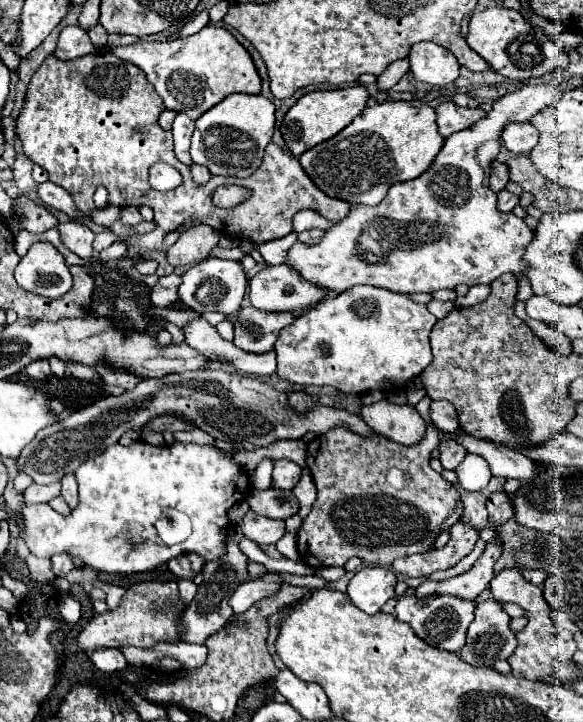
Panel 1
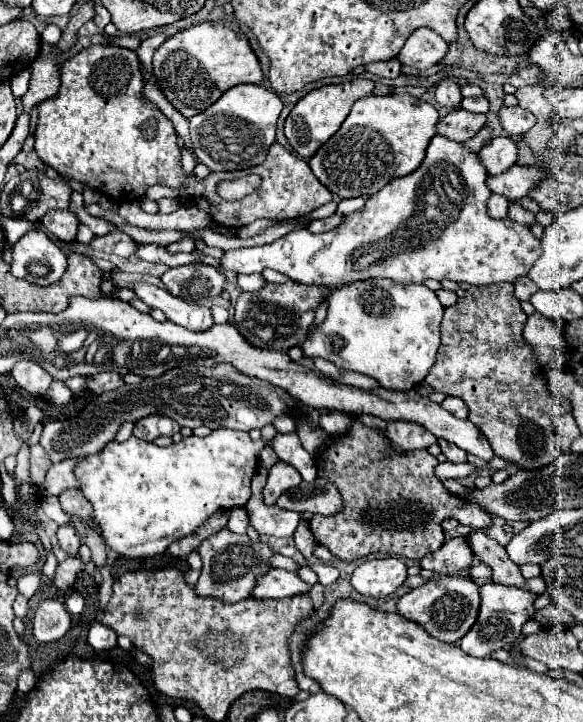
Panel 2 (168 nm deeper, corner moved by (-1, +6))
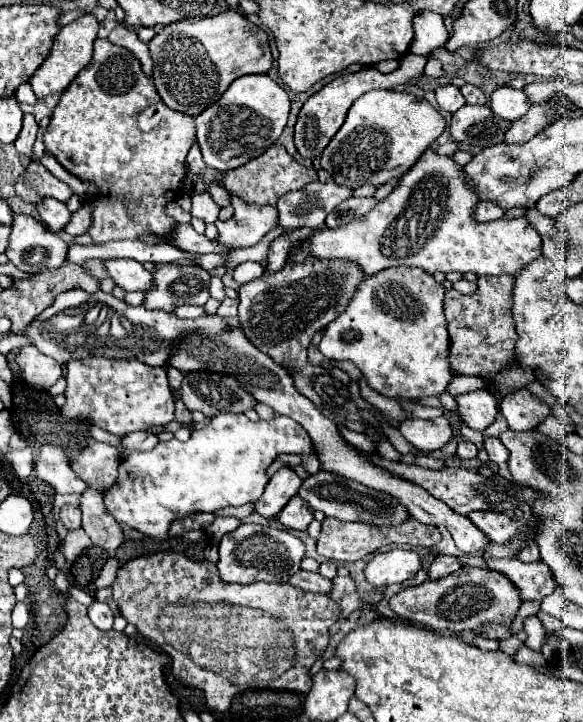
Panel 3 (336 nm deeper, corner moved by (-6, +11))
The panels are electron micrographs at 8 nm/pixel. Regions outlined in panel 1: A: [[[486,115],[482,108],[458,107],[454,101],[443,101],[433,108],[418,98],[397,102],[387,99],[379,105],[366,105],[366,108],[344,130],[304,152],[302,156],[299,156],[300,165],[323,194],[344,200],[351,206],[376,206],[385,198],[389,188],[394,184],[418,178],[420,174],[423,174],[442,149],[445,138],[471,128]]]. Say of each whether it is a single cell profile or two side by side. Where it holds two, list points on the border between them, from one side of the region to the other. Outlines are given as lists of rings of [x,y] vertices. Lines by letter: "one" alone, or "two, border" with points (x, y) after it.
A: two, border (435, 108), (436, 129), (444, 138)

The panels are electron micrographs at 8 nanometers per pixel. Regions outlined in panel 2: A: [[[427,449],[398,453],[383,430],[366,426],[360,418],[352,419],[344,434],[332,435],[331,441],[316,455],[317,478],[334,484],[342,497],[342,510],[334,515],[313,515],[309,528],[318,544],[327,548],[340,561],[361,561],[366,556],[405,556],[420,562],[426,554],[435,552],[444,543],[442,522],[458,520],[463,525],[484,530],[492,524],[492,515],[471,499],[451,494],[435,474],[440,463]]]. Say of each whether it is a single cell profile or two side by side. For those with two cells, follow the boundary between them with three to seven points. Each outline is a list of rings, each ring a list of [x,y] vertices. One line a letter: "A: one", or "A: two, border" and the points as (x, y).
A: one

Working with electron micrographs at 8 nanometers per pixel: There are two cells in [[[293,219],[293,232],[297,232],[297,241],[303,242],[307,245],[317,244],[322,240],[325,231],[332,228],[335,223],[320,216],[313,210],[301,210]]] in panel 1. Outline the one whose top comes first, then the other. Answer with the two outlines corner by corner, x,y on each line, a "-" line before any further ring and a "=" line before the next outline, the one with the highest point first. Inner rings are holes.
301,210
295,216
292,217
293,219
293,232
306,232
306,230
314,230
314,229
321,229
321,230
329,230
332,228
335,223
331,222
330,220
324,218
324,216
320,216
317,212
313,210
=
314,229
314,230
306,230
306,232
300,232
297,234
297,241
303,242
304,244
307,245
313,245
317,244
322,240
322,237
325,235
325,230
319,230
319,229

